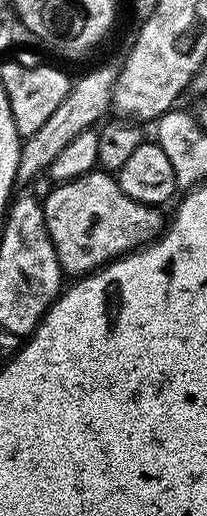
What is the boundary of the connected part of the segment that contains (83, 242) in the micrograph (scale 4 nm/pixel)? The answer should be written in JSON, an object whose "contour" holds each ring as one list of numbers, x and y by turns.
{"contour":[[93,171,51,187,48,198,45,196,42,201,46,231,50,231,58,263,69,278,79,279,96,272,125,253,157,240,166,228,161,210,130,199,111,172]]}

